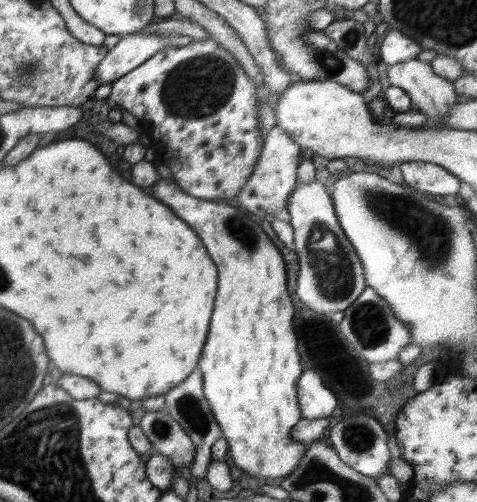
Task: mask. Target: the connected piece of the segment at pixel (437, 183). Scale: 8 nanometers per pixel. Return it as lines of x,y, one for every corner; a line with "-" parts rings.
408,161
396,167
399,179
420,193
442,195
452,199
458,193
461,179
449,173
444,167
424,161

